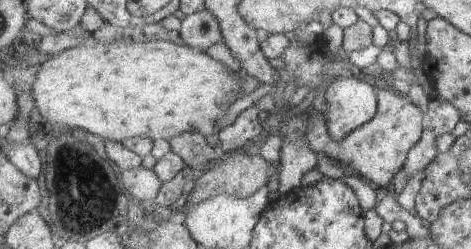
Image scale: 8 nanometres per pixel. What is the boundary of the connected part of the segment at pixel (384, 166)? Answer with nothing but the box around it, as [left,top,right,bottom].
[306,90,427,187]

